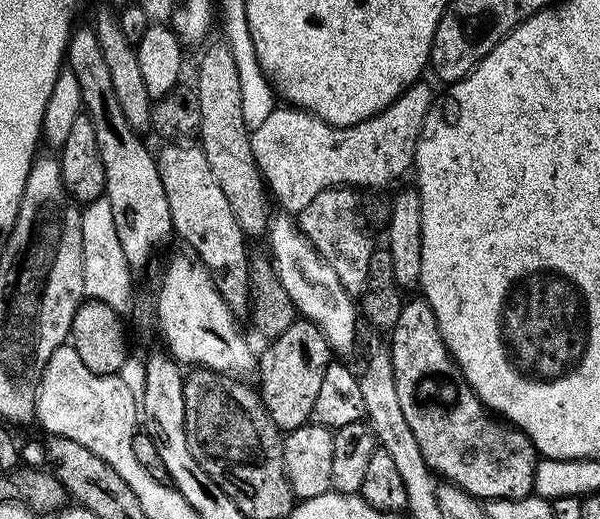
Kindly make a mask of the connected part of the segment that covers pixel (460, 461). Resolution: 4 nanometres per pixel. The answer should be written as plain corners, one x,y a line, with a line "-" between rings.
423,297
410,301
408,299
402,303
398,323
390,332
390,338
392,345
387,348
387,353
392,361
398,402
429,469
441,480
444,478
451,486
461,487
466,494
481,501
526,499
533,494
534,469
538,458
535,445
530,441
530,437
526,437
526,433
497,418
472,392
446,349
434,311

